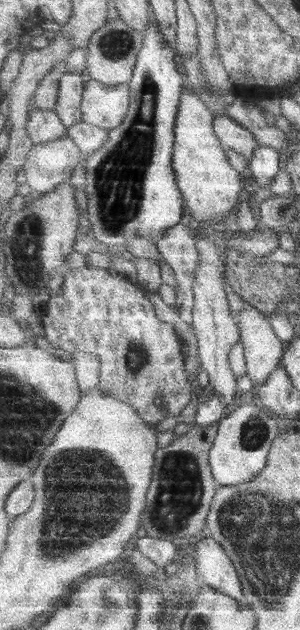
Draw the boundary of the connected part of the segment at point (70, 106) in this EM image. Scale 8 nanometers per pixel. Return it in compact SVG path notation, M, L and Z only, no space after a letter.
M66 72L59 85L59 100L54 111L61 117L64 127L70 128L74 124L83 122L81 105L85 81L81 74Z

